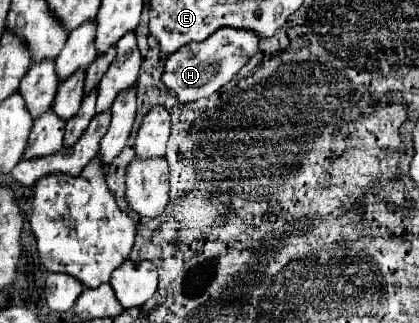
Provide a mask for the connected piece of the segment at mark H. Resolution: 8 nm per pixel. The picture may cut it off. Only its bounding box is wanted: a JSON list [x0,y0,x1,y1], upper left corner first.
[163,28,259,102]

